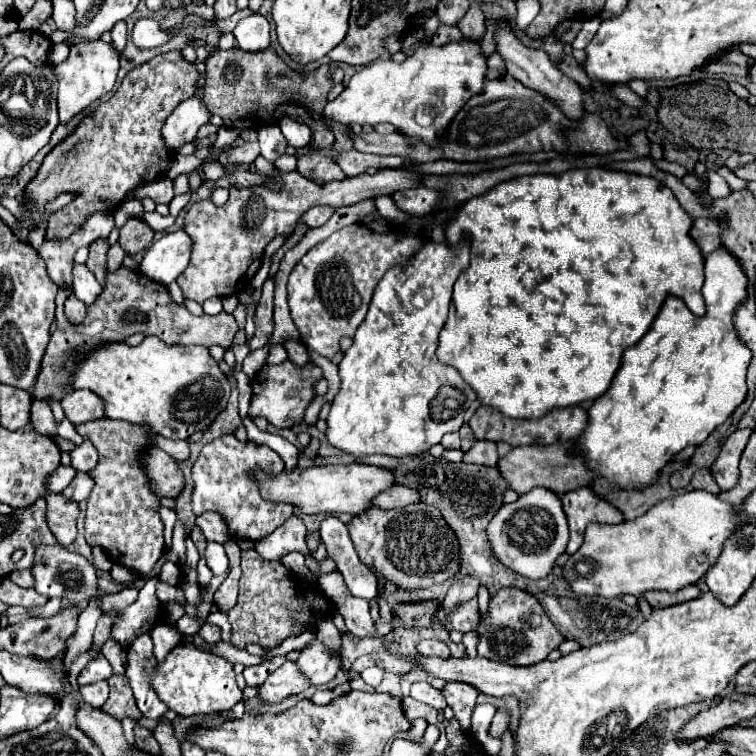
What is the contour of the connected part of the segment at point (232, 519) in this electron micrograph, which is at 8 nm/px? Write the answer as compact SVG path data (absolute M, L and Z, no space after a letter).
M223 435L207 443L193 465L193 495L191 507L195 515L205 511L215 511L223 517L233 539L259 541L281 527L291 515L293 507L289 503L275 503L263 499L261 489L255 479L255 471L265 471L271 477L281 475L285 469L283 459L269 449L253 441L237 441L233 435Z

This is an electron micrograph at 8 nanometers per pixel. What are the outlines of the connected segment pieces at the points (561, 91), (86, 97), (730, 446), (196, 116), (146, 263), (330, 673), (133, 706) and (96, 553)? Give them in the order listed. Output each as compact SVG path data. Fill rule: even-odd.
M497 21L495 25L495 43L497 43L497 53L503 57L505 65L507 65L507 73L513 75L517 81L521 81L525 87L535 89L545 93L547 97L555 99L559 103L559 107L567 113L567 117L575 117L579 119L583 115L583 97L581 97L581 87L569 79L567 75L563 75L547 57L545 51L535 51L525 47L513 33L513 29L505 23L505 21Z
M91 41L91 43L79 43L71 47L69 57L55 65L55 75L59 81L59 97L57 97L57 107L59 107L59 121L65 123L85 107L89 107L95 99L103 97L109 93L117 81L117 71L119 71L119 53L111 43L105 41Z
M737 429L733 435L729 435L717 461L713 463L711 475L715 483L721 487L721 491L729 491L739 483L739 459L747 445L749 435L751 429Z
M189 97L165 121L161 131L165 135L165 145L173 147L173 153L177 153L183 143L195 139L199 127L209 123L211 117L213 115L201 97Z
M183 229L157 239L145 253L139 271L159 283L173 283L189 265L193 241Z
M315 639L315 643L301 651L297 665L309 675L313 685L325 685L341 669L341 651L329 649L323 641Z
M111 675L109 677L109 699L103 703L103 711L109 713L115 719L123 719L123 717L131 717L135 721L141 719L141 711L137 709L137 703L133 699L133 691L129 691L129 681L125 675Z
M99 545L93 547L93 565L95 565L97 569L103 569L103 571L109 571L109 569L113 567L113 561L111 561L109 555L105 553L105 549L99 547Z

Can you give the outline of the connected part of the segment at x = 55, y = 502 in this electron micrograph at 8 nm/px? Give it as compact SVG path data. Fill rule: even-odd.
M63 493L47 495L47 523L59 545L67 547L75 541L77 517L79 517L79 505L75 501L65 499Z

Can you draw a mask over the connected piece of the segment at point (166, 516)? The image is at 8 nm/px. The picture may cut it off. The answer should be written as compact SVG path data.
M161 507L159 509L161 513L161 521L165 523L165 545L169 547L171 545L171 533L173 533L173 525L175 525L175 513L167 507Z

